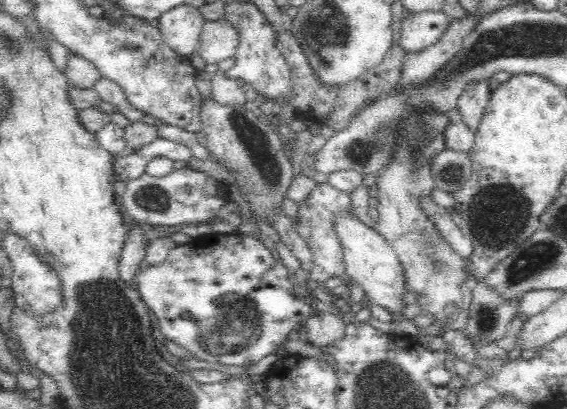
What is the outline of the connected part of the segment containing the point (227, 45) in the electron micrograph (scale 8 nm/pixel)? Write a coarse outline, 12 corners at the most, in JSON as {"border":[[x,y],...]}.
{"border":[[205,20],[198,50],[207,63],[235,58],[237,34]]}

